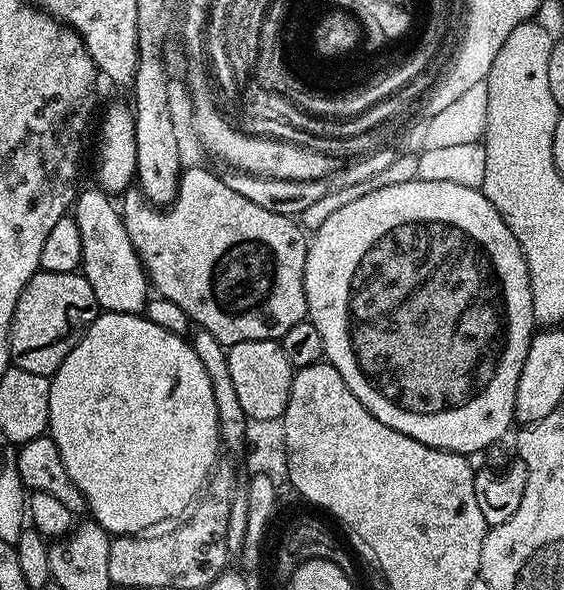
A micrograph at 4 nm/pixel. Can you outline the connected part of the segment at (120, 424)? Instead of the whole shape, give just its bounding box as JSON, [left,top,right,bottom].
[48,312,221,535]

